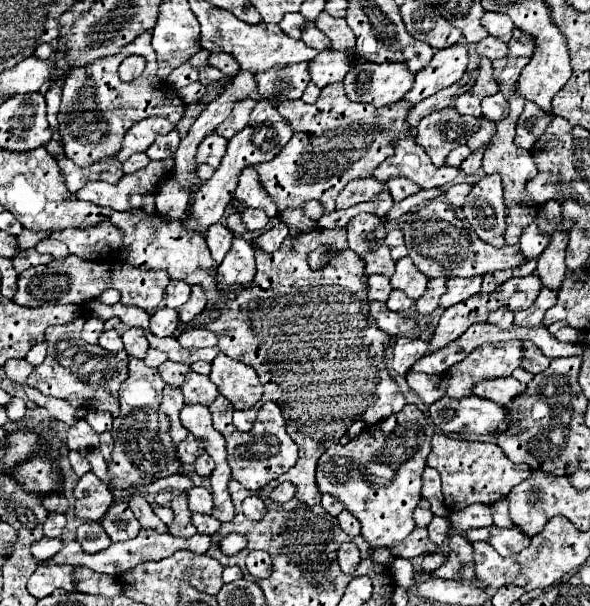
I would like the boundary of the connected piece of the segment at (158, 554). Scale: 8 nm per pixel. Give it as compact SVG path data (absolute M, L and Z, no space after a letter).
M141 529L135 539L121 541L121 543L111 543L105 551L99 551L99 553L85 553L77 541L69 541L51 561L53 563L71 563L75 567L81 565L81 567L89 567L89 569L93 569L97 573L107 573L107 575L121 577L121 575L125 575L127 571L135 569L141 563L161 561L161 559L173 555L175 551L187 549L187 551L193 551L193 553L205 553L207 547L211 547L211 537L209 535L193 535L191 539L175 539L173 535L167 535L167 533L161 535L161 533L153 531L153 529Z

